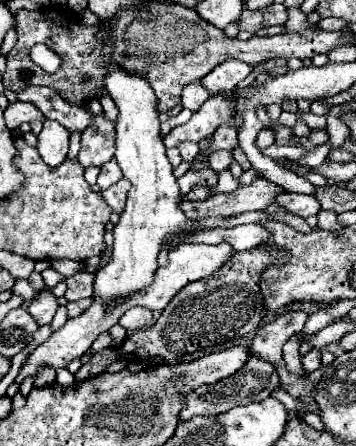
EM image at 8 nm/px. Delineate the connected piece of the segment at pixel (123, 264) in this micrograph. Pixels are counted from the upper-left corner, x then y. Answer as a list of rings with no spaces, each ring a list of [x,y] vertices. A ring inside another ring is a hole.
[[[108,61],[106,63],[106,75],[104,75],[104,87],[106,91],[110,93],[110,97],[114,99],[116,107],[118,107],[118,119],[116,119],[116,139],[114,139],[114,145],[116,145],[116,151],[114,151],[114,159],[118,161],[124,177],[130,179],[132,187],[128,191],[128,201],[126,201],[126,207],[120,215],[120,221],[116,223],[114,227],[114,247],[112,247],[112,261],[108,261],[98,273],[96,273],[96,279],[94,279],[94,295],[100,297],[104,303],[106,303],[106,311],[112,313],[124,299],[132,297],[134,293],[140,293],[140,291],[146,291],[152,283],[152,277],[154,277],[154,271],[158,269],[156,265],[156,259],[158,259],[158,253],[162,251],[162,245],[164,241],[168,239],[168,235],[174,235],[174,233],[182,233],[182,231],[190,231],[190,229],[200,229],[200,227],[236,227],[236,225],[242,225],[242,223],[256,223],[260,219],[268,219],[268,217],[274,217],[274,219],[282,219],[286,223],[290,223],[292,227],[296,227],[298,231],[302,233],[310,233],[312,229],[306,225],[306,221],[300,223],[298,217],[294,215],[264,215],[262,211],[256,211],[256,213],[242,213],[242,215],[234,215],[234,217],[208,217],[206,221],[190,221],[184,211],[180,209],[182,205],[182,193],[180,193],[180,187],[176,183],[176,177],[172,175],[172,165],[168,163],[166,159],[166,149],[162,145],[162,133],[160,133],[160,111],[156,109],[156,95],[154,95],[154,89],[150,87],[148,79],[136,75],[136,73],[128,73],[124,67]]]

